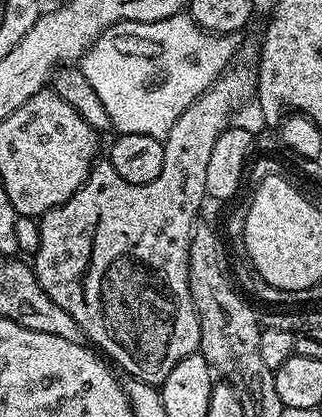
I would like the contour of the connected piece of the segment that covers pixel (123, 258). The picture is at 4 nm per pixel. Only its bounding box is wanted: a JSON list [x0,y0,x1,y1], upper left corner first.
[32,44,260,387]

